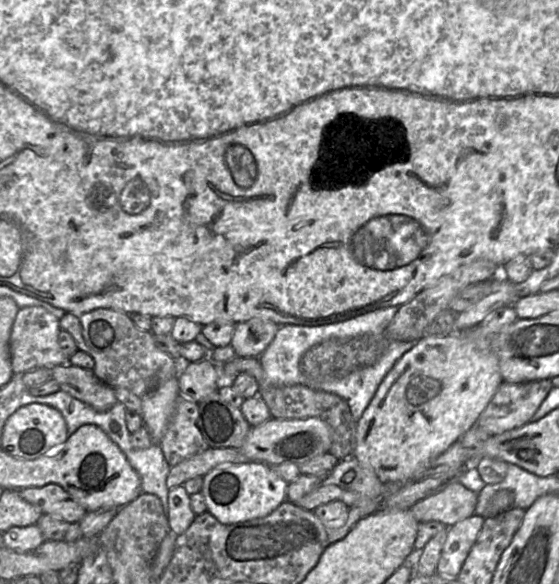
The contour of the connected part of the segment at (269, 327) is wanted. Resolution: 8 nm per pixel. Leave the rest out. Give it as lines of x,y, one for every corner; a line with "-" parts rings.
260,318
235,324
230,345
235,356
257,358
274,339
280,325

